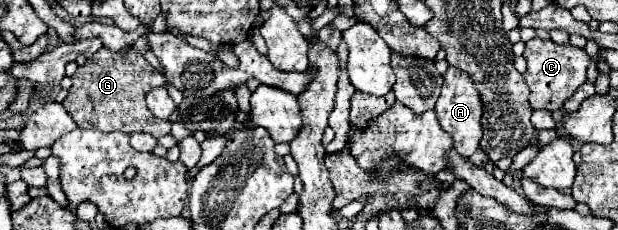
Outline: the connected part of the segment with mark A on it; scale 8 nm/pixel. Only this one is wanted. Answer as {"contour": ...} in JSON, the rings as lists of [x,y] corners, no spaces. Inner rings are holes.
{"contour":[[[454,66],[446,70],[442,92],[436,102],[436,116],[440,126],[454,138],[454,150],[464,158],[470,158],[476,152],[482,136],[482,100],[472,84],[472,78],[464,70]]]}

